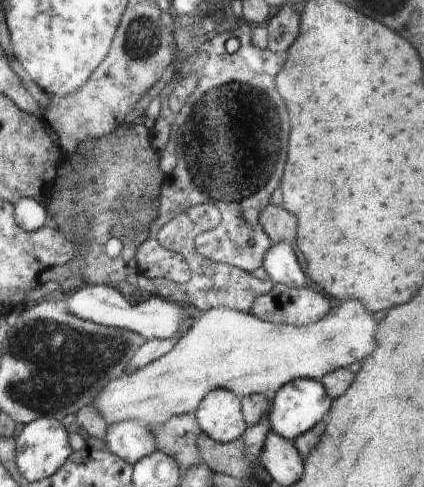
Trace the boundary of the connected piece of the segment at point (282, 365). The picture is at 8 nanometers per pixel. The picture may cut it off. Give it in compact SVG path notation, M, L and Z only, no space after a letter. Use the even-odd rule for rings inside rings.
M358 300L344 301L334 306L333 311L321 320L305 326L289 326L262 321L250 313L229 310L228 307L215 306L207 312L198 313L177 344L160 359L150 362L130 375L122 374L107 383L92 404L101 413L100 418L108 426L121 421L132 420L140 424L164 425L178 414L195 413L204 401L206 394L215 389L230 390L238 397L262 394L276 396L291 381L311 379L321 382L326 374L336 368L348 368L352 362L360 362L374 352L376 322L368 316L368 307Z

